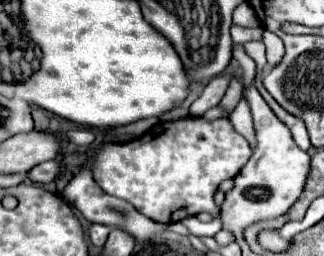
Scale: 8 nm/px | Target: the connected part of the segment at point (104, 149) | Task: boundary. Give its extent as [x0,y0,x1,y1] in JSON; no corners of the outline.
[63,118,251,224]

